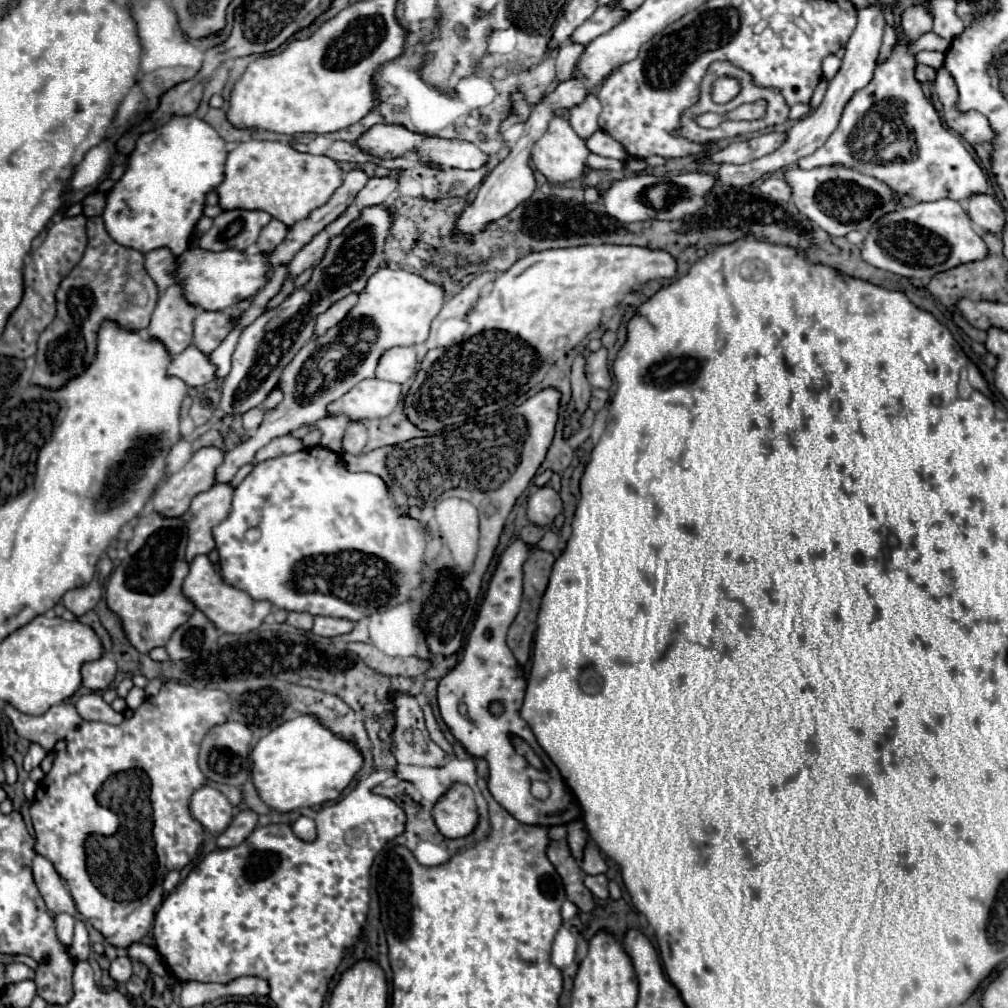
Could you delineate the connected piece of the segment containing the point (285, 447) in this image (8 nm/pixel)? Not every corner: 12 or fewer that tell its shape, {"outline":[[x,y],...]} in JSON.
{"outline":[[290,435],[270,441],[258,455],[260,461],[302,449]]}

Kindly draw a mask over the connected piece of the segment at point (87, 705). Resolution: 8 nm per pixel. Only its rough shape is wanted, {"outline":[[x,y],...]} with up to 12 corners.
{"outline":[[98,691],[82,695],[76,709],[86,721],[118,725],[116,713]]}

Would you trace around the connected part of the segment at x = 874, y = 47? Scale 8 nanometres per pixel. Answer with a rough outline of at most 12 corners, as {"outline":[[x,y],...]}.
{"outline":[[858,11],[842,67],[820,107],[782,147],[746,165],[720,165],[718,181],[752,185],[826,143],[846,103],[870,83],[884,15]]}

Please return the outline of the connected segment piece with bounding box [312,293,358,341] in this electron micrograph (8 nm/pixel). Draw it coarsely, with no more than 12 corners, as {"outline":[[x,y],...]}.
{"outline":[[356,293],[332,303],[318,315],[314,341],[350,313],[358,301]]}

